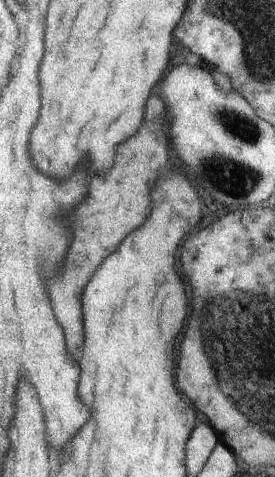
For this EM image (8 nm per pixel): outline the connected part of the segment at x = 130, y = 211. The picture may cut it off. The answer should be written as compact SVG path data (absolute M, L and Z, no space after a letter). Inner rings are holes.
M162 122L142 123L140 131L126 139L124 145L116 149L116 163L110 171L104 175L92 173L90 189L86 201L78 207L76 221L74 221L74 237L66 251L62 271L56 279L48 279L48 295L52 301L52 309L56 313L58 323L62 325L68 349L74 353L82 345L82 327L80 327L80 297L82 291L92 275L92 271L100 265L104 257L108 257L120 241L132 231L138 229L148 213L150 213L150 187L156 181L160 173L166 173L166 167L170 165L170 149L168 149L168 137L164 133ZM100 227L100 233L98 233Z

